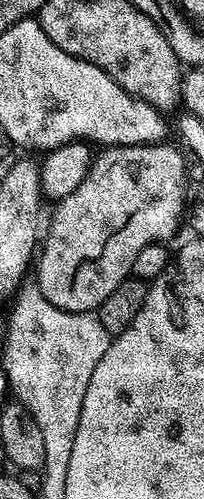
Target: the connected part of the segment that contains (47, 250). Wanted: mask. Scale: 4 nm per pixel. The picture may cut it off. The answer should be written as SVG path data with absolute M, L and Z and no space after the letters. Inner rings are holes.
M163 141L156 144L142 144L142 145L130 145L129 147L116 147L116 146L109 146L101 156L98 155L94 160L93 163L89 169L89 171L85 175L85 179L82 181L80 185L72 193L70 193L68 196L66 196L64 199L59 200L55 204L56 207L56 213L52 217L52 229L49 231L47 230L46 233L46 239L48 235L48 241L45 243L43 242L41 251L38 255L38 264L35 266L36 269L36 283L38 286L38 293L42 297L46 297L46 301L50 301L50 305L54 305L58 309L62 309L63 311L90 311L95 312L98 307L102 305L104 301L106 301L106 297L110 297L110 293L114 293L114 289L118 289L118 285L122 285L122 281L124 279L129 278L129 276L132 275L132 266L134 265L134 260L138 258L138 253L142 249L146 249L146 245L150 245L151 243L164 243L165 241L168 241L168 238L171 237L172 234L175 233L176 230L179 229L179 227L182 227L182 214L185 212L186 209L186 202L184 203L184 187L186 187L186 180L184 177L184 169L183 169L183 161L185 157L185 152L181 150L179 146L176 147L170 147L169 142Z

